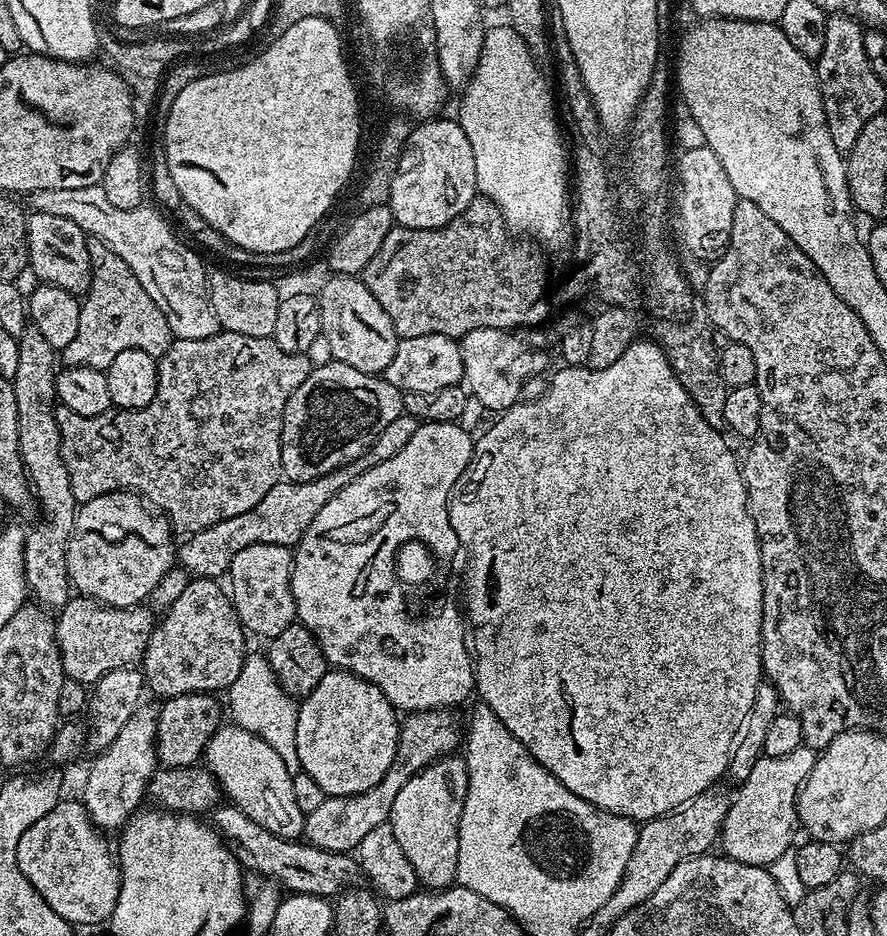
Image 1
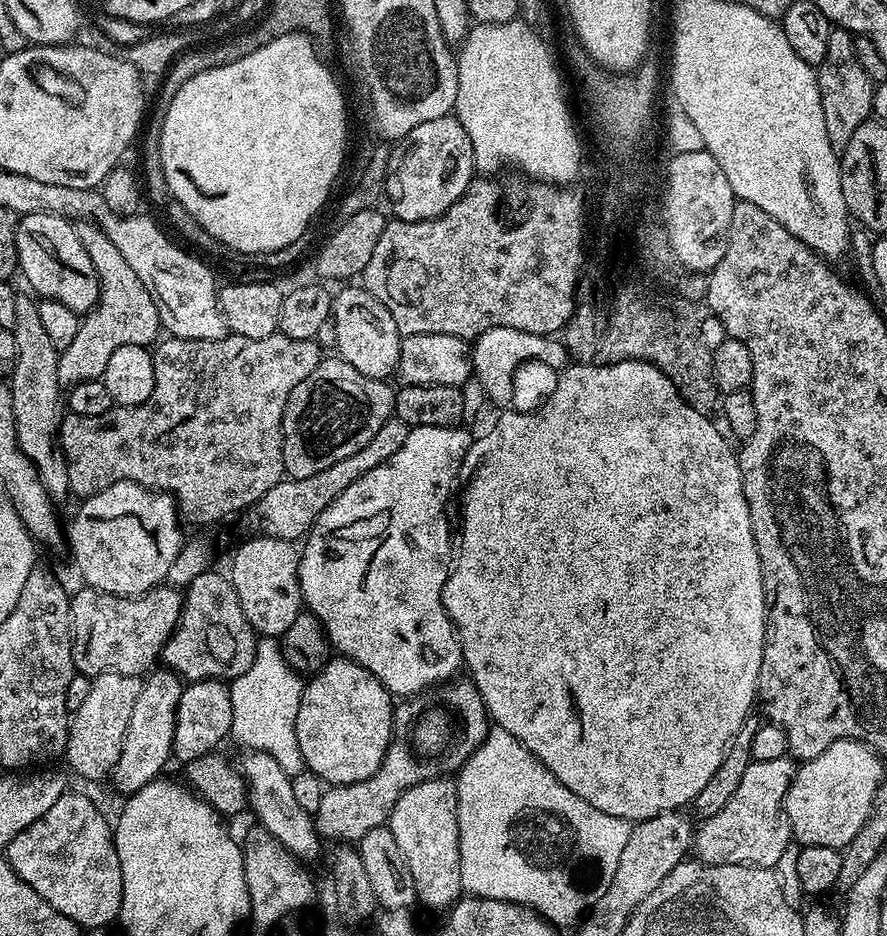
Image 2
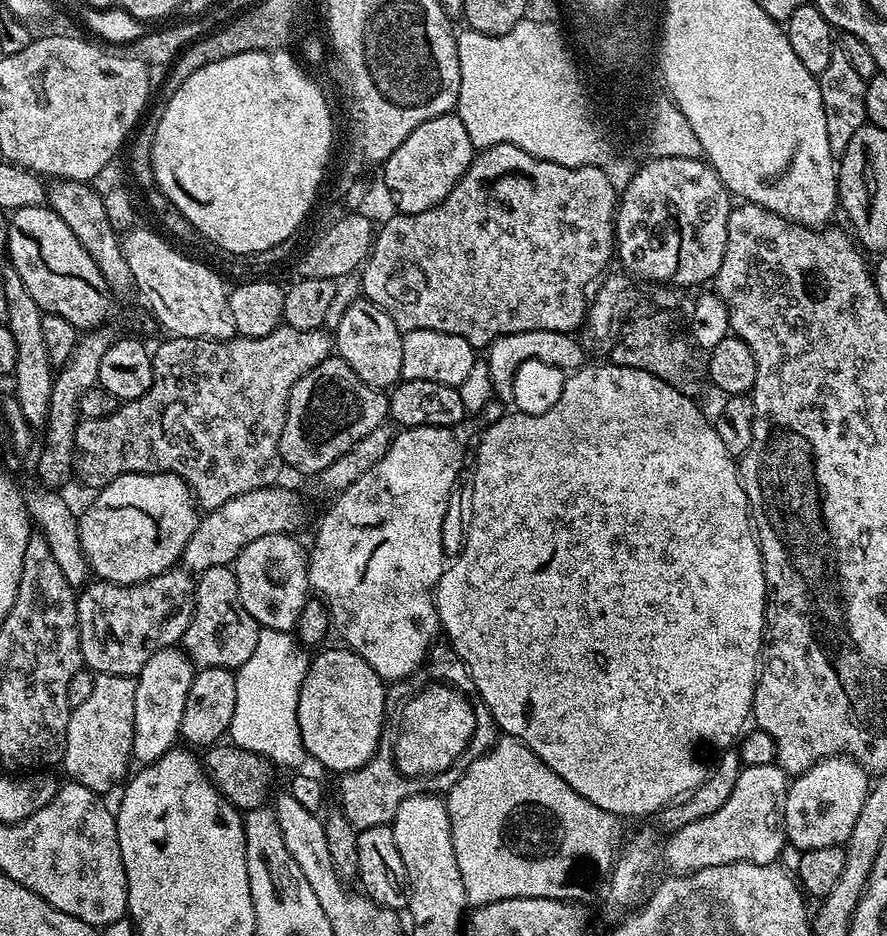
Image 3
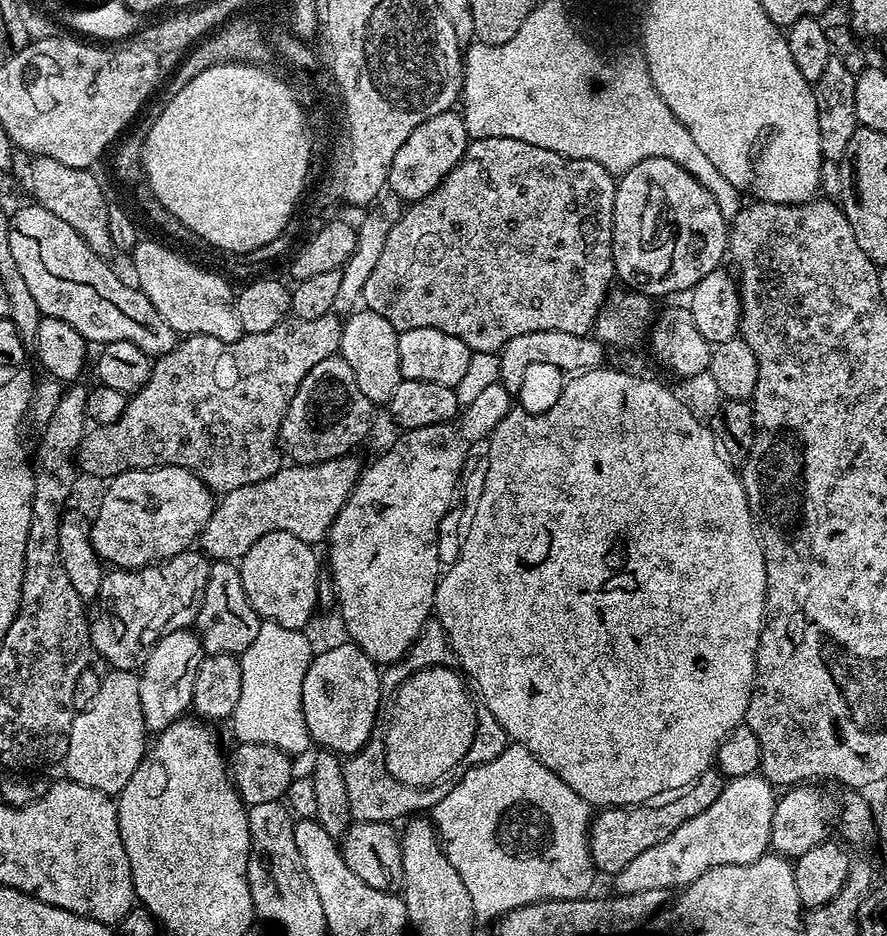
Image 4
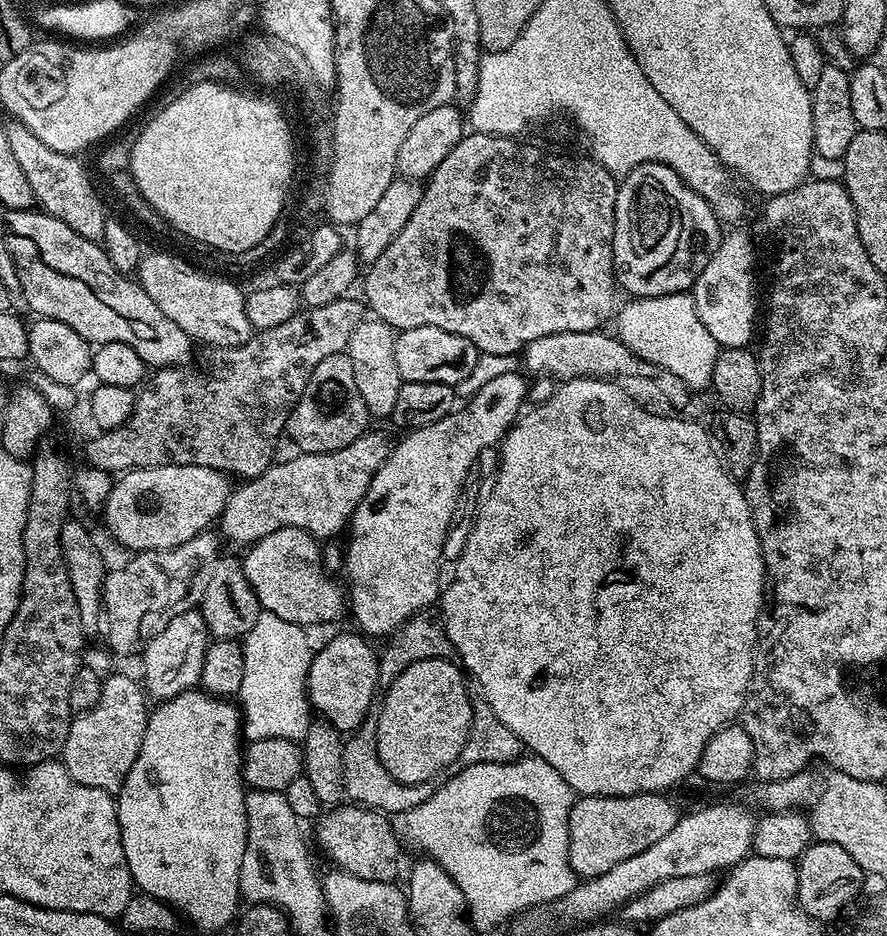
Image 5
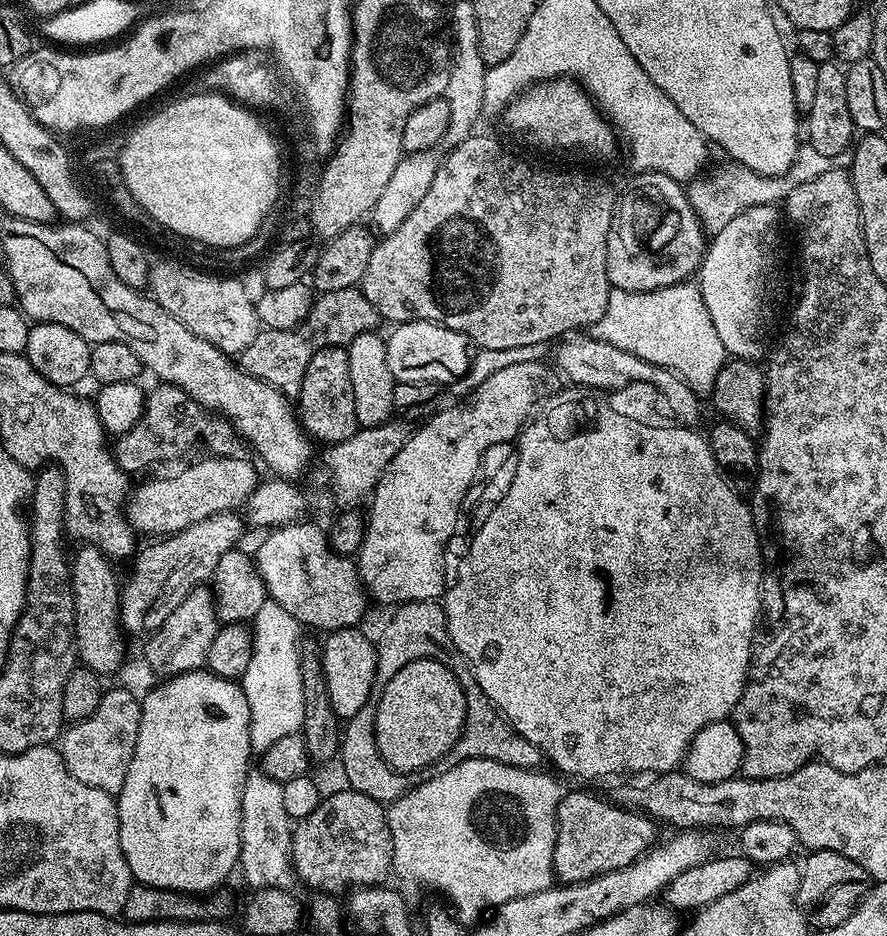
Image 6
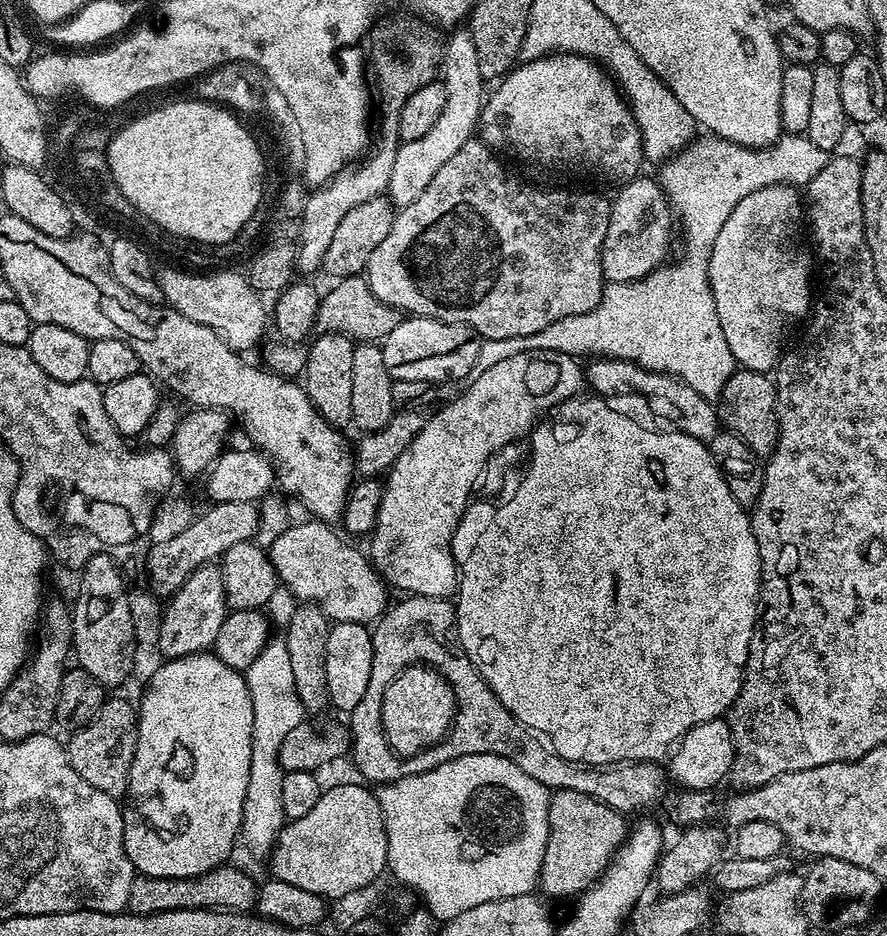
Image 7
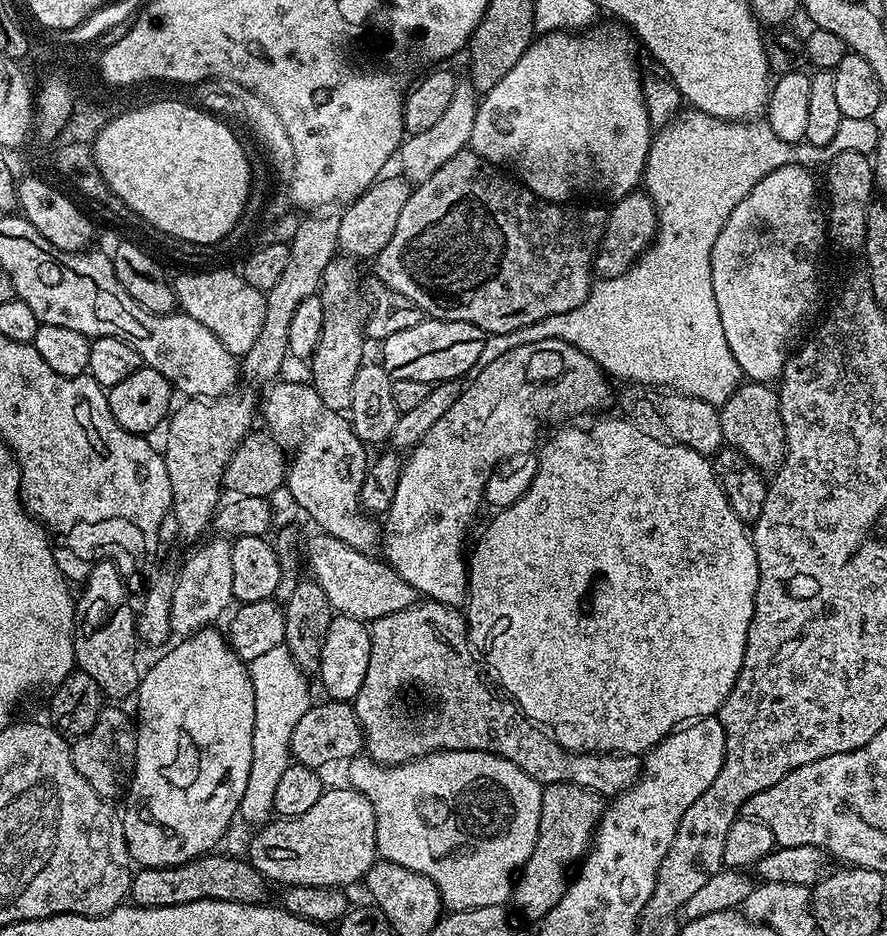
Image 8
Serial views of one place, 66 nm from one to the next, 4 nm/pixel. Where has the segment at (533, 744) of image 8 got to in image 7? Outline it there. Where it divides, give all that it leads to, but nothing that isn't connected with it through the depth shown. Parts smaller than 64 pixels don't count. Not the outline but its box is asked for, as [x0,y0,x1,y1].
[346,594,720,830]

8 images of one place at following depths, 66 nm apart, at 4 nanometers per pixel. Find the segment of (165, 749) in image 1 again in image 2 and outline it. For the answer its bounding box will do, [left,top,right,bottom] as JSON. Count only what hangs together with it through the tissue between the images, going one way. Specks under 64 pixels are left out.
[172,680,233,762]

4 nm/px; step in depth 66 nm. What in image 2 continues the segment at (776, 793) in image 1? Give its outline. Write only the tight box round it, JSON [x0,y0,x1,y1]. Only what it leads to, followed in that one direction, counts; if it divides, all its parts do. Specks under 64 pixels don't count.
[695,756,797,869]

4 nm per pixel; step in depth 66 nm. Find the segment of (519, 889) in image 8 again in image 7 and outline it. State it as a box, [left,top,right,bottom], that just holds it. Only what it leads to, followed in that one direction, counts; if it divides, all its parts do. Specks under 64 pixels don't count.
[538,790,629,901]

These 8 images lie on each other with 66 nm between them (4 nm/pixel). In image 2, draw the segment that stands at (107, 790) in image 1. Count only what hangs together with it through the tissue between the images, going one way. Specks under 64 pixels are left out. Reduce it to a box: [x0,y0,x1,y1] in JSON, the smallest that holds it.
[110,670,184,794]

